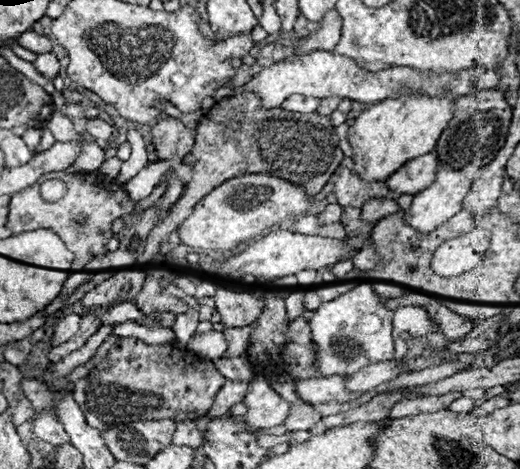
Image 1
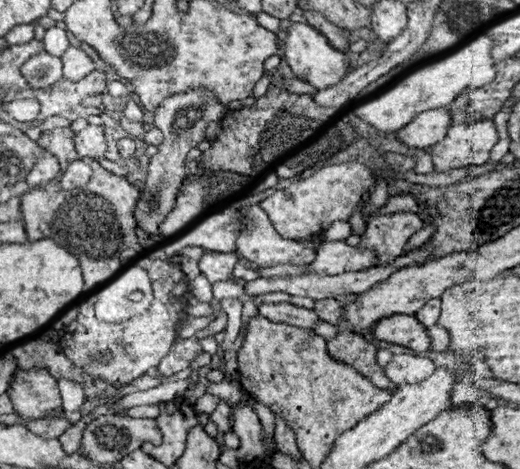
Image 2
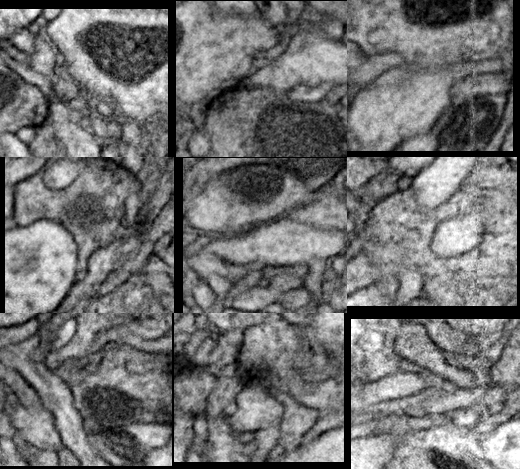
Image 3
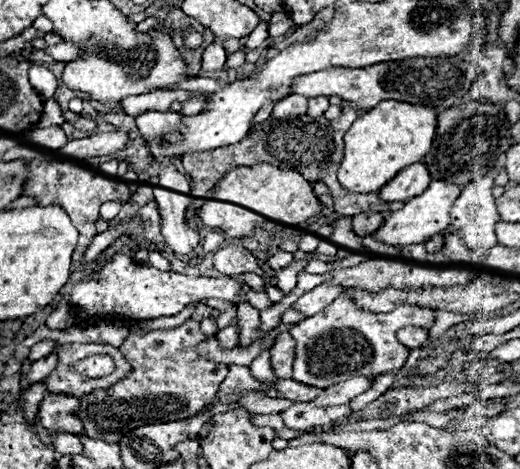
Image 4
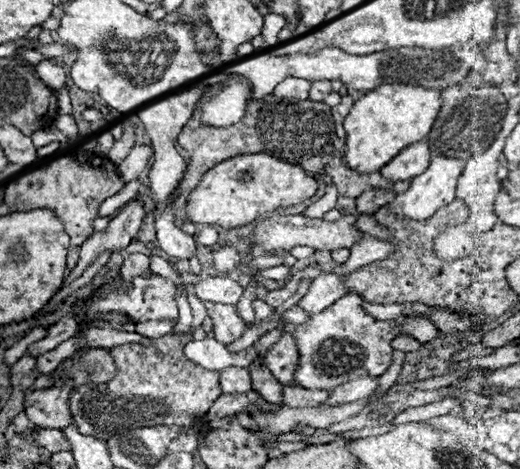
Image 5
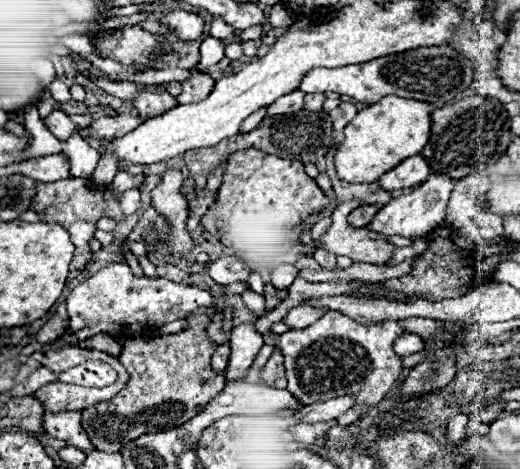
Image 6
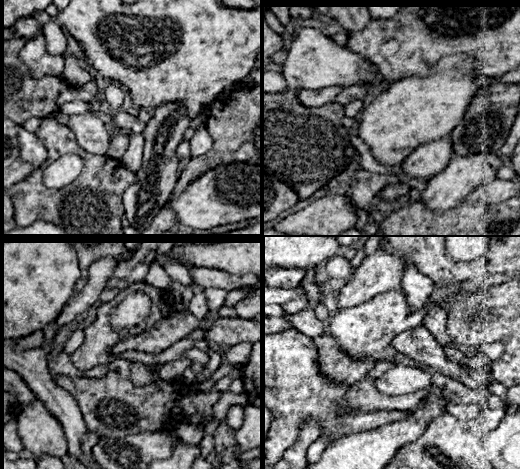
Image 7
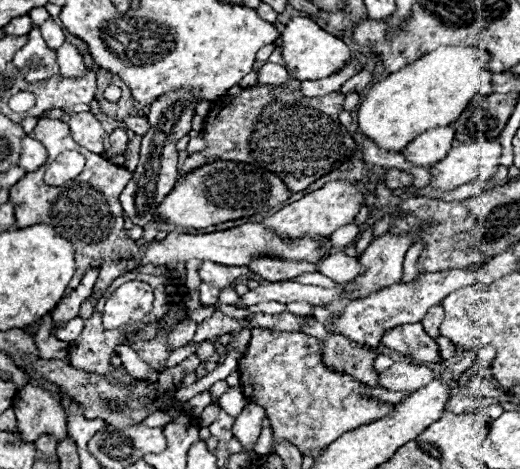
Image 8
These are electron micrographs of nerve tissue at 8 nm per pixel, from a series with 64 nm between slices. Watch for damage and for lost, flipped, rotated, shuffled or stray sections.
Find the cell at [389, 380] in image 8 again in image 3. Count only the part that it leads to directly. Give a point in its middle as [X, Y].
[400, 385]

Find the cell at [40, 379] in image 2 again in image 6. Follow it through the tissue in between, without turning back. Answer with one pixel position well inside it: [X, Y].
[71, 455]

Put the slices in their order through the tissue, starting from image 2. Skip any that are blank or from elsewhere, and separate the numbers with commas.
2, 8, 7, 3, 1, 5, 4, 6

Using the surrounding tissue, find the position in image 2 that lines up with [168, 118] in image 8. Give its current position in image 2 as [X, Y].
[175, 131]

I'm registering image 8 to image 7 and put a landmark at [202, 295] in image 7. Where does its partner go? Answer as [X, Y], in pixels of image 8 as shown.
[198, 287]

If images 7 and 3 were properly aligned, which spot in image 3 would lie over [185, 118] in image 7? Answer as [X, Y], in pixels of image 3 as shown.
[185, 120]

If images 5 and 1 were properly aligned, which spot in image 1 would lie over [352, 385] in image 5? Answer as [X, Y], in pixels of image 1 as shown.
[356, 377]

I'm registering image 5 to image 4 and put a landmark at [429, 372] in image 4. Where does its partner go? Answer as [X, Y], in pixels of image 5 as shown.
[425, 378]

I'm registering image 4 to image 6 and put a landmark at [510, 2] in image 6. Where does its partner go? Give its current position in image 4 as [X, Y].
[509, 6]

